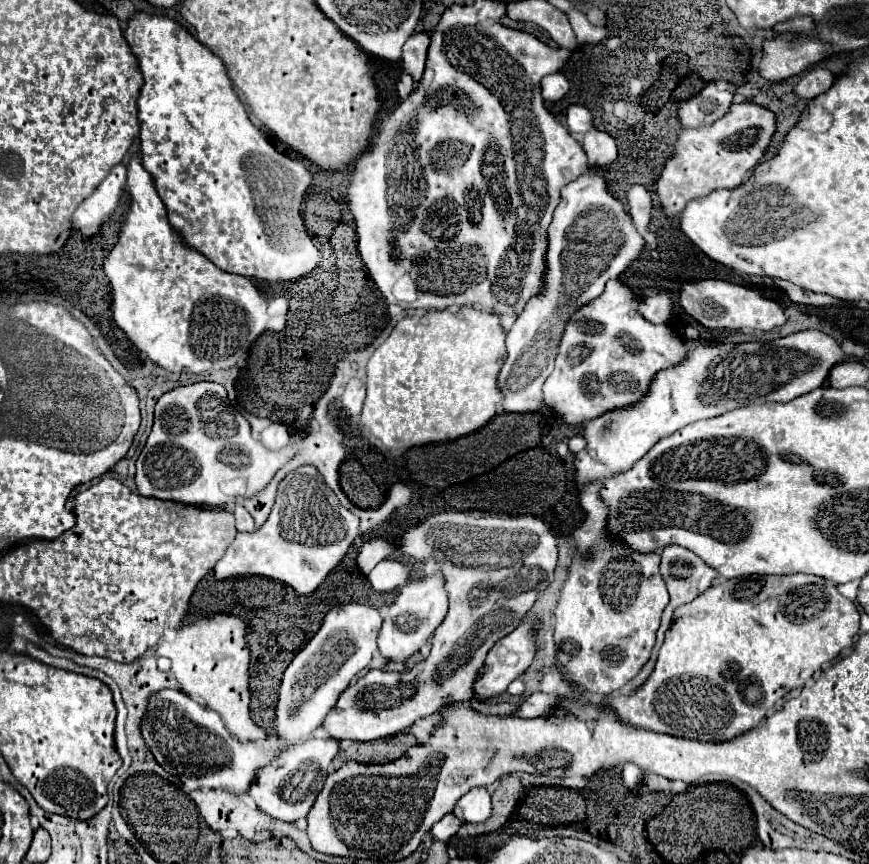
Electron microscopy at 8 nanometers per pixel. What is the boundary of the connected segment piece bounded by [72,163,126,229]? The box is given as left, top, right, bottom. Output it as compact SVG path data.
M118 163L110 171L110 175L98 185L98 189L76 209L72 219L74 229L102 225L104 221L108 221L118 205L124 185L126 185L126 167Z

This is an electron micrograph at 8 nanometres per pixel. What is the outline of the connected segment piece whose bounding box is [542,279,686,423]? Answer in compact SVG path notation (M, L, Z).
M610 279L606 283L606 291L596 301L590 301L588 305L578 309L576 315L572 315L572 319L566 323L556 367L542 387L544 403L554 407L568 423L590 421L594 417L600 417L602 413L608 413L610 409L624 409L626 405L640 401L648 393L654 373L674 367L684 359L686 347L672 333L672 329L668 325L652 325L644 321L644 317L640 317L638 313L638 299L634 297L634 293L622 281Z

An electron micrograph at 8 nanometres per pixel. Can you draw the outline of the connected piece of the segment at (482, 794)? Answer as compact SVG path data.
M484 787L470 789L454 807L454 815L462 823L484 823L492 815L490 795Z

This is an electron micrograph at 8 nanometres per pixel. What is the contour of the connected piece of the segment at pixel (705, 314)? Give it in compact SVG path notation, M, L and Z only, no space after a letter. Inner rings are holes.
M702 279L702 281L682 285L678 303L688 315L692 315L698 323L710 329L750 327L750 329L760 329L760 331L772 331L774 327L780 327L786 323L786 315L780 303L764 299L754 289L720 281L720 279Z

